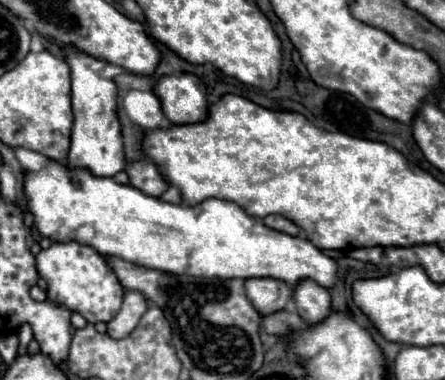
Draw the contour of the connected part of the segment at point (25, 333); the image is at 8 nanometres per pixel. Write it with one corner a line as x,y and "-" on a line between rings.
23,323
23,325
19,327
17,335
19,335
19,341
21,341
21,345
19,345
19,353
25,353
25,351
27,351
27,345
29,345
29,341
31,341
31,337
33,337
33,333
31,333
31,327
29,327
27,323

